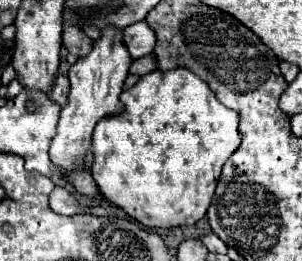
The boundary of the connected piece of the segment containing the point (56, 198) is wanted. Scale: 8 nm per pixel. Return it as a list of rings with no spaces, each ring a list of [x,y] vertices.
[[[60,186],[54,188],[54,192],[50,194],[50,208],[64,216],[86,212],[86,206],[80,206],[80,202],[74,194],[70,194],[66,188],[60,188]]]

